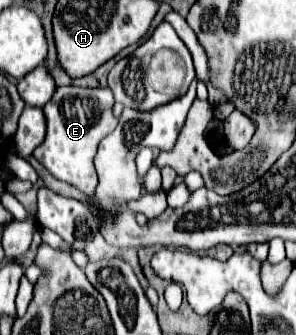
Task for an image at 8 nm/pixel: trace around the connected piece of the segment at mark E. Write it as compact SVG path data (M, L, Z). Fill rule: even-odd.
M57 88L53 100L43 106L47 118L47 136L43 144L35 148L35 160L41 162L53 178L79 188L83 194L93 192L97 186L97 174L93 168L97 146L117 126L117 118L111 114L111 108L113 94L109 92L109 88Z

